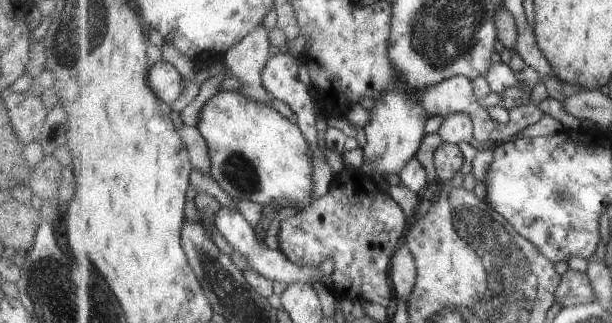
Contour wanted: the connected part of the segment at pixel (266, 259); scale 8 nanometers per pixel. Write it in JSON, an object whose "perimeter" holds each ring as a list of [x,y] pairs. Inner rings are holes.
{"perimeter":[[[222,207],[220,211],[217,212],[215,225],[220,235],[225,238],[232,249],[244,256],[249,267],[263,278],[266,278],[266,280],[271,280],[272,282],[286,282],[288,284],[307,281],[310,284],[328,282],[328,285],[333,281],[335,267],[332,263],[325,263],[318,266],[298,266],[294,264],[281,250],[270,249],[270,247],[264,245],[263,241],[260,241],[260,238],[256,235],[254,227],[248,223],[248,219],[235,208]]]}

